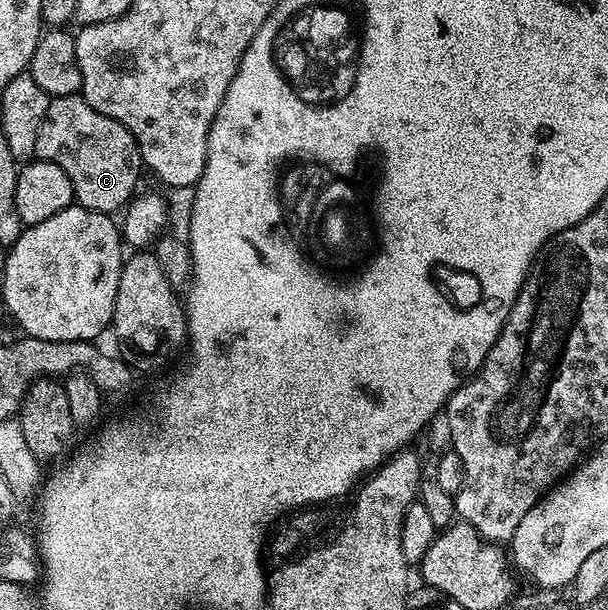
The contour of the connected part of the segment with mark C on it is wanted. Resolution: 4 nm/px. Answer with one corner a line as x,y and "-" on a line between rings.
80,93
59,96
50,101
45,122
39,124
35,155
40,161
59,164
59,168
67,172
76,205
110,216
116,215
117,209
120,211
128,207
138,189
137,181
143,175
141,153
135,136
131,136
119,120
111,120
95,112
95,108
91,108

